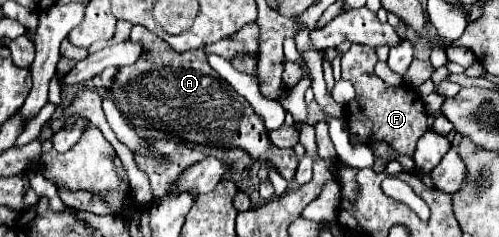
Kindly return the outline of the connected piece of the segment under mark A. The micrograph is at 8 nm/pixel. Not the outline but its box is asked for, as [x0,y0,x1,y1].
[108,25,298,181]

